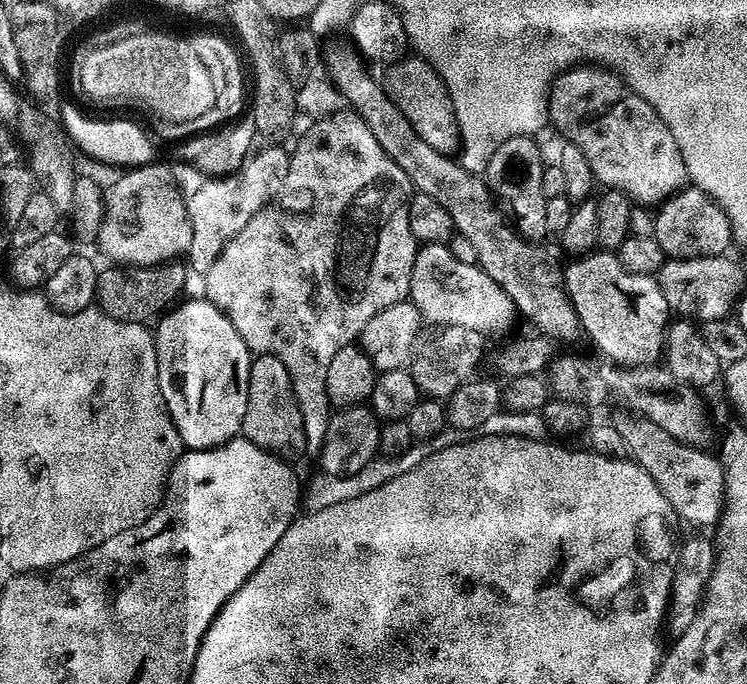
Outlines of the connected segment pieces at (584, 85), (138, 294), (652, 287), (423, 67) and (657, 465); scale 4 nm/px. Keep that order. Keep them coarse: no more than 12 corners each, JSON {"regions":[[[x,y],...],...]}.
{"regions":[[[568,68],[551,127],[605,189],[660,206],[689,183],[666,122],[619,76]],[[108,266],[95,303],[147,325],[181,299],[189,269]],[[612,250],[563,269],[580,327],[611,363],[665,355],[656,276]],[[423,58],[387,65],[382,83],[422,142],[452,154],[460,124]],[[632,410],[614,428],[677,517],[724,510],[725,465]]]}

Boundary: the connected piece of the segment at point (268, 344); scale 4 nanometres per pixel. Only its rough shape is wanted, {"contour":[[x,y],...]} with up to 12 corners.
{"contour":[[355,111],[203,273],[324,442],[326,374],[405,303],[406,170]]}

